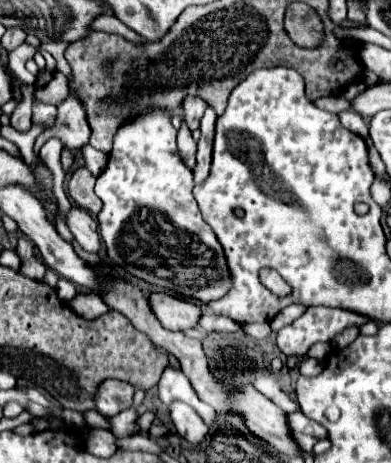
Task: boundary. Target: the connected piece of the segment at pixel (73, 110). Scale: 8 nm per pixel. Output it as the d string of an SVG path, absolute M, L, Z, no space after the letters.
M72 94L58 106L54 126L36 138L34 144L36 155L45 142L53 136L56 136L66 148L76 148L76 150L80 150L90 140L90 126L84 116L84 106L76 98L72 98Z

